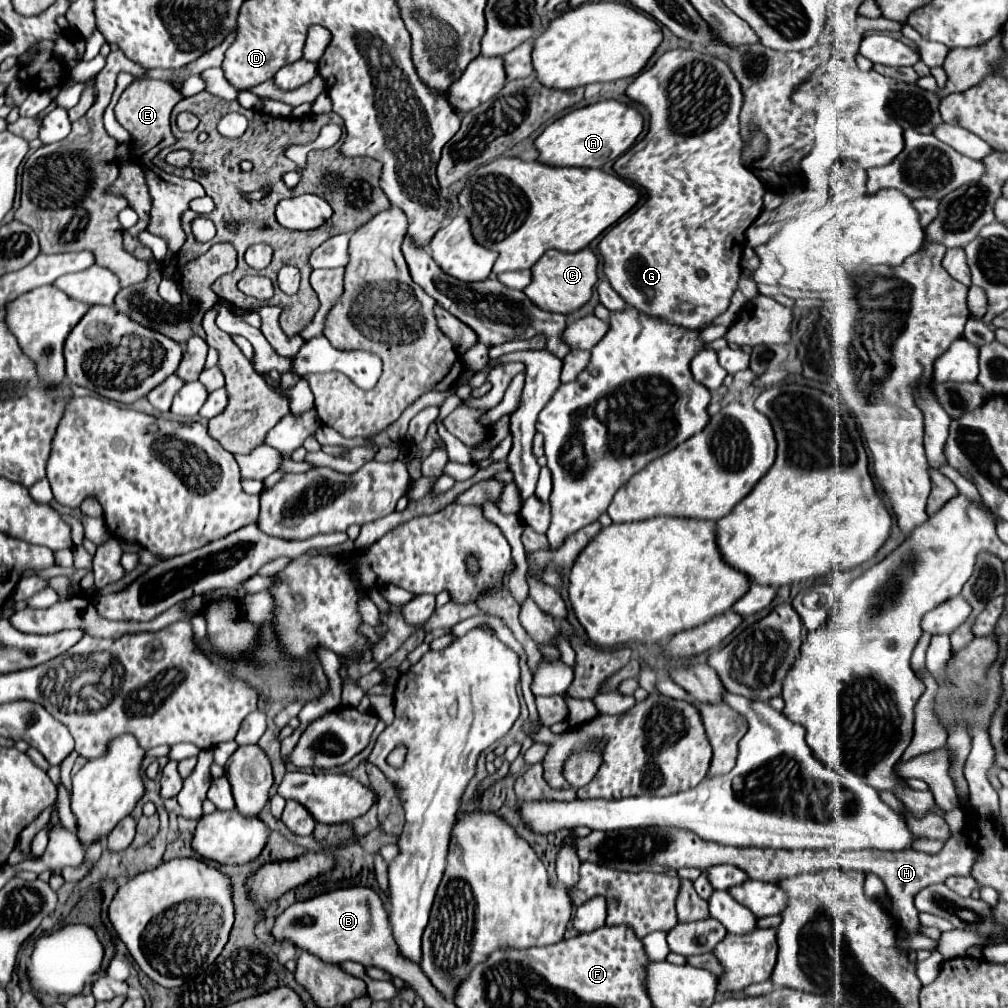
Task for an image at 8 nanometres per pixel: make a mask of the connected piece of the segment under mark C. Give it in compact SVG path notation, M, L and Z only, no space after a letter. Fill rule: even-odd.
M589 247L583 251L577 251L573 255L553 249L553 251L547 251L533 265L531 273L533 273L533 281L523 289L523 293L529 297L529 301L543 311L569 315L591 299L593 285L597 283L597 257Z

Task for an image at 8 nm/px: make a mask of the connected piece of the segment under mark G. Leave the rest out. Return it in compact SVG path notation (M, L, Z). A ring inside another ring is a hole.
M671 49L667 53L663 53L653 67L645 69L643 73L639 73L627 87L627 97L635 103L641 103L651 119L649 119L649 133L637 141L629 151L625 151L613 165L615 173L621 179L633 179L633 183L637 187L643 189L643 193L647 195L643 205L635 209L635 213L625 215L613 229L607 229L607 233L603 235L601 243L599 243L599 253L605 259L605 275L611 281L611 287L615 287L615 291L619 291L619 295L633 305L635 309L647 313L647 315L655 315L655 317L663 317L665 321L671 321L675 325L683 325L689 329L699 329L703 325L709 325L715 317L719 317L721 313L727 311L733 291L737 289L737 281L741 275L741 251L745 247L745 231L747 227L759 217L759 213L763 211L763 185L759 183L759 179L751 173L751 169L745 169L745 165L741 163L741 135L739 135L739 113L743 107L743 89L741 83L735 79L731 67L719 59L717 55L709 55L709 53L699 53L699 51L691 51L691 49Z

